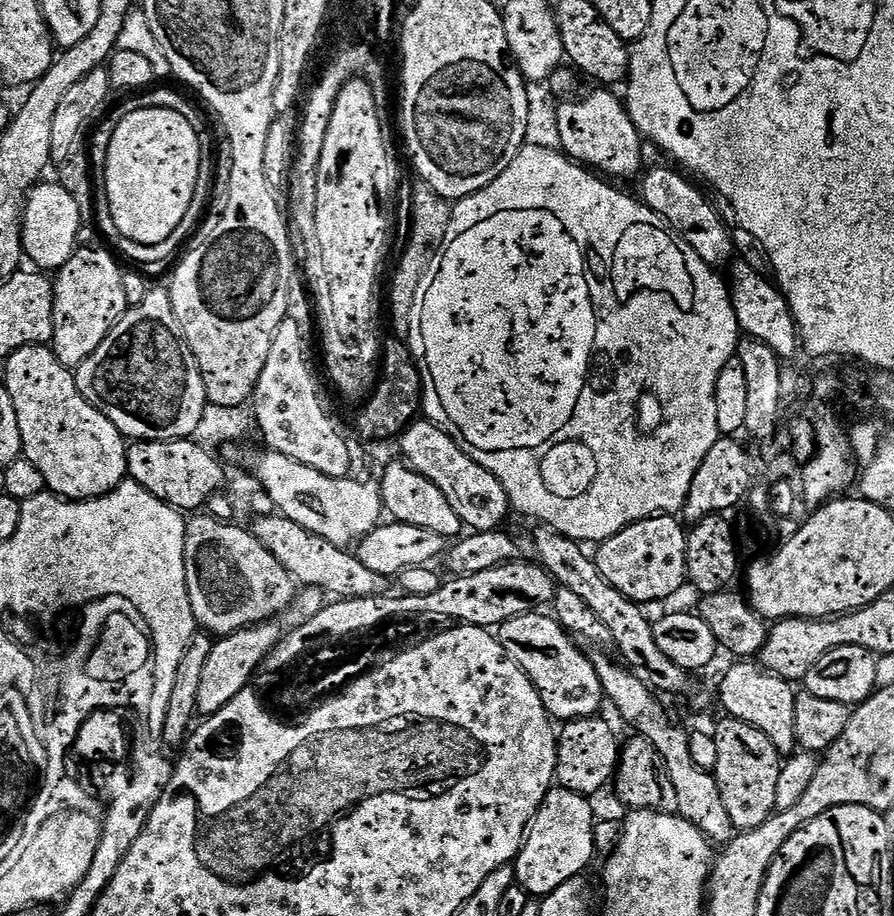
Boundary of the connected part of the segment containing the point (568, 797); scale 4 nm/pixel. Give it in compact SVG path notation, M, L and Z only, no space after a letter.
M554 786L548 791L536 812L536 817L528 825L524 844L514 861L516 883L528 893L529 897L548 896L554 890L558 890L558 886L570 882L575 876L587 873L588 863L596 852L596 816L592 813L592 803L589 797L574 794L574 790Z

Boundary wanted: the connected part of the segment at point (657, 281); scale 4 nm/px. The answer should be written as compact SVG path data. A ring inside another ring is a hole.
M531 146L521 148L520 153L509 162L507 168L494 182L490 182L473 196L455 201L450 226L446 230L444 239L444 260L440 260L440 272L436 272L436 280L432 280L432 288L428 288L428 296L424 296L424 336L428 336L428 364L432 364L431 391L436 394L438 398L436 402L439 406L433 414L431 413L430 419L460 449L470 454L470 458L474 458L478 466L490 470L490 474L494 474L498 482L502 482L511 507L515 511L517 508L522 515L541 520L544 523L541 525L547 526L551 531L569 536L571 540L603 542L609 540L614 534L618 534L626 526L644 520L648 516L676 514L683 509L686 494L690 492L690 482L694 482L694 474L698 474L698 466L702 466L702 458L706 458L706 454L710 454L710 446L714 446L714 442L722 438L718 430L718 410L714 407L714 390L718 382L718 374L722 374L722 366L726 366L726 362L730 362L737 355L742 333L738 318L734 314L729 285L725 281L724 284L720 281L721 273L717 269L702 262L702 258L698 258L694 249L669 231L662 223L661 217L651 212L635 195L627 196L626 193L619 192L608 184L591 184L587 174L584 173L587 171L583 167L574 166L573 161L565 156L563 151L553 148L531 148ZM440 407L445 407L448 412L443 412Z

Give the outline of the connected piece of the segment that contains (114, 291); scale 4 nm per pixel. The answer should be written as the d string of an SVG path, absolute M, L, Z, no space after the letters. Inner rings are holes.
M77 247L54 276L52 285L52 352L69 370L74 370L106 338L113 324L129 308L124 289L124 272L104 248Z

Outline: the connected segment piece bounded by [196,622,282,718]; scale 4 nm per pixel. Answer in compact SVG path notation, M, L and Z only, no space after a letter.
M265 622L254 628L244 628L233 635L221 637L213 643L198 687L196 710L201 717L213 716L238 693L249 687L250 678L259 671L262 660L281 638L282 630L277 626L277 623Z

